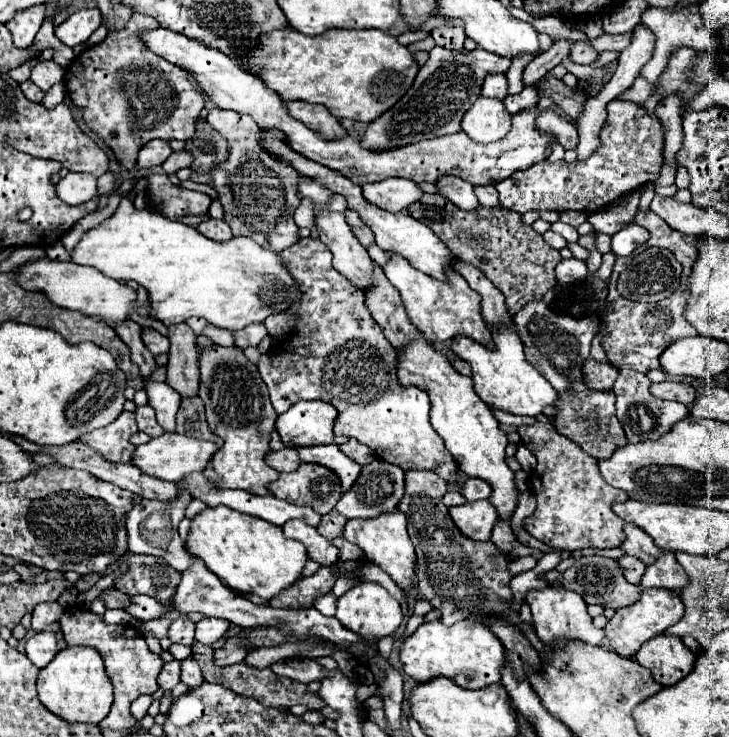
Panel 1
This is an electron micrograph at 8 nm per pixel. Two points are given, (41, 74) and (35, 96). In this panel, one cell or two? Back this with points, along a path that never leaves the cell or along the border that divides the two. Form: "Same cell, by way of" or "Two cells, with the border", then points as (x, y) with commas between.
Two cells, with the border (30, 79), (32, 80), (32, 82), (34, 82), (34, 84), (36, 84), (36, 86), (38, 86), (38, 88), (41, 88), (45, 93)

